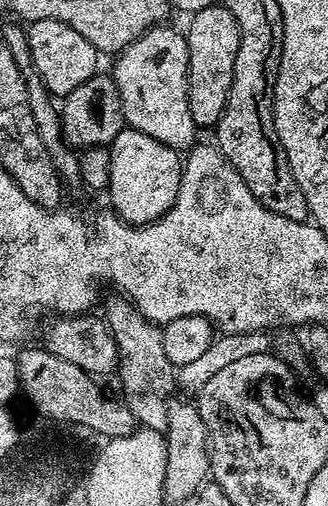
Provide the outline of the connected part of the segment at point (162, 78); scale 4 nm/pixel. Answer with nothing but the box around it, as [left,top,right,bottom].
[113,23,197,151]

